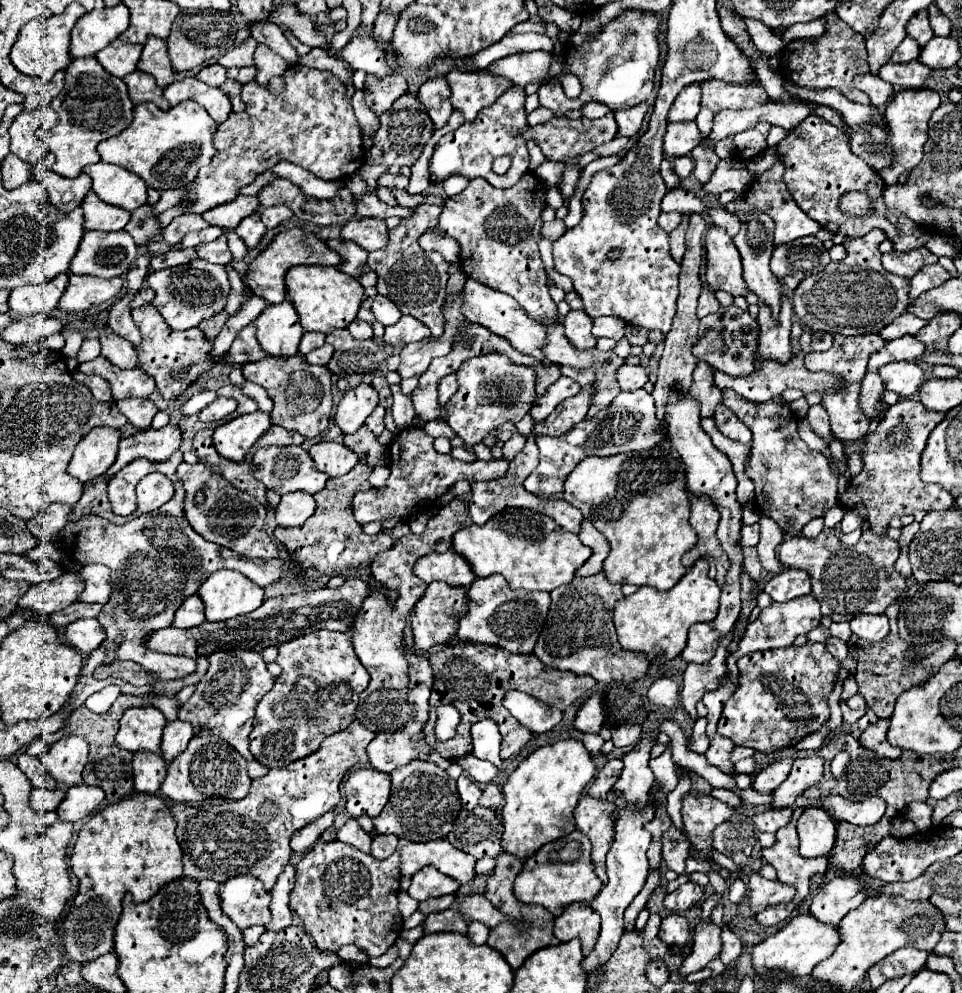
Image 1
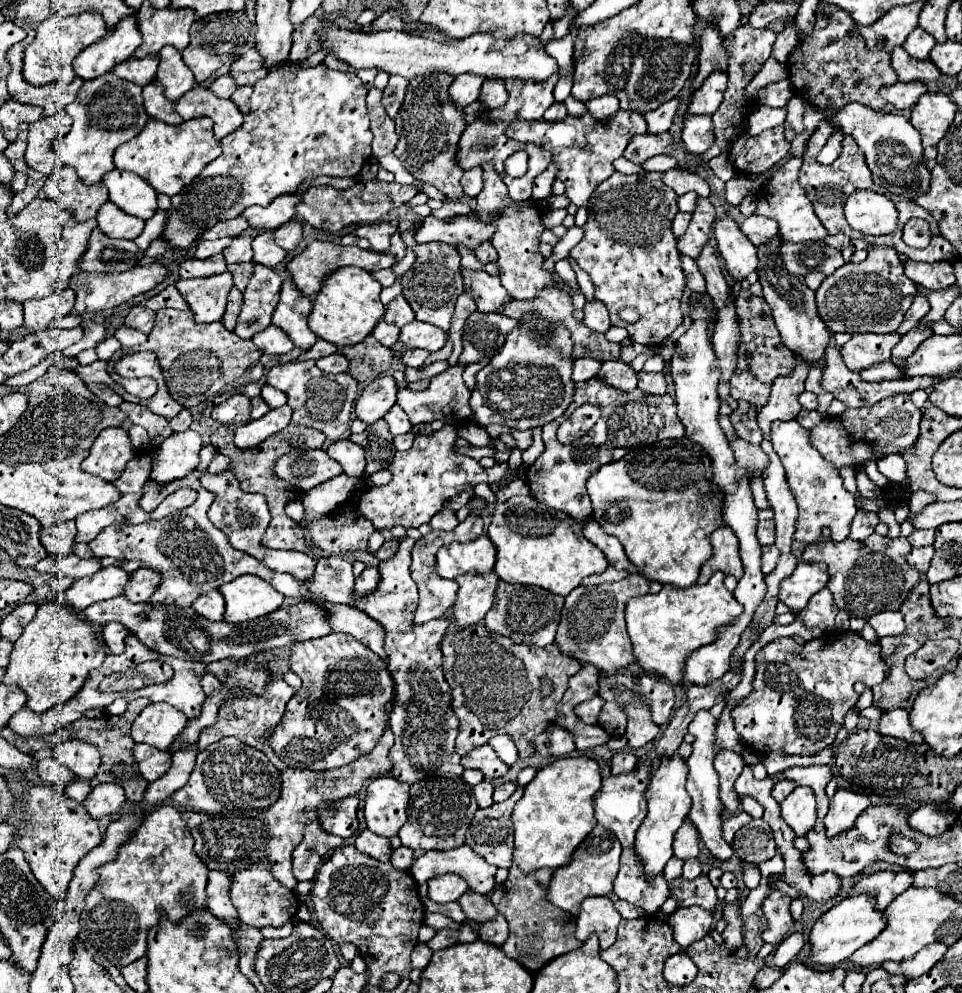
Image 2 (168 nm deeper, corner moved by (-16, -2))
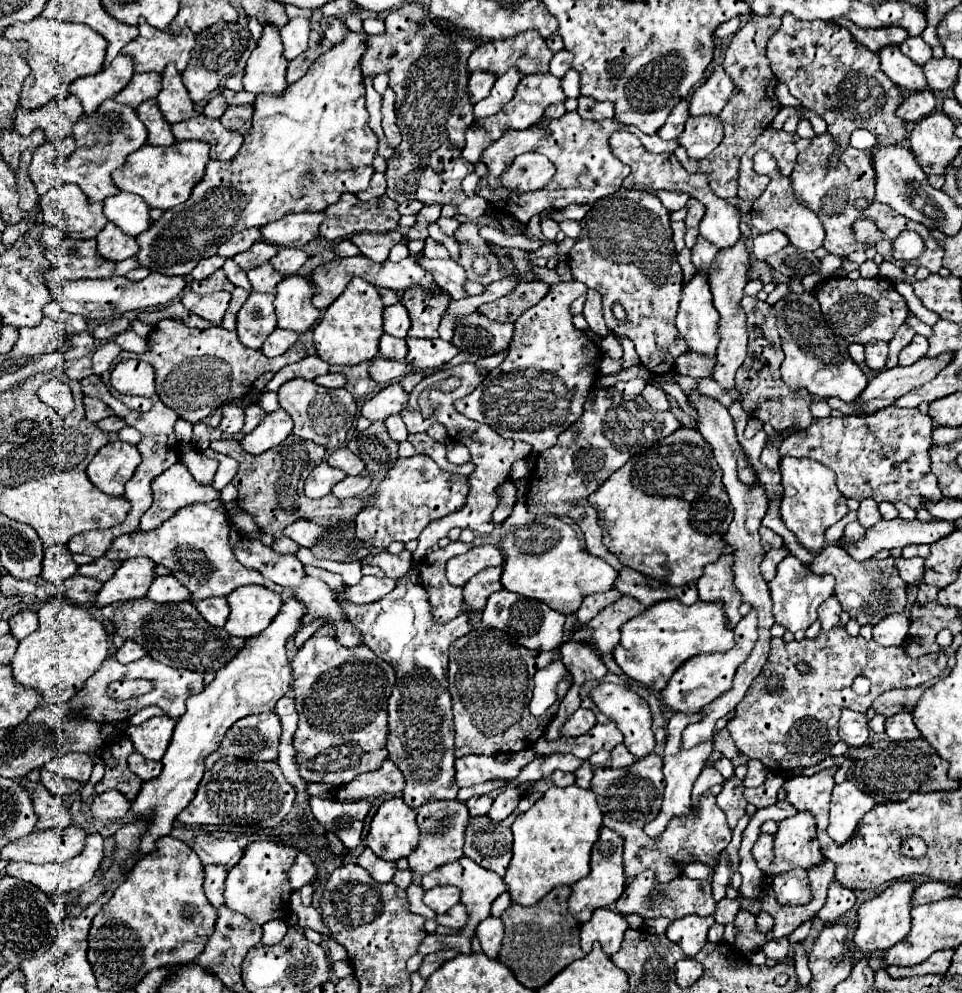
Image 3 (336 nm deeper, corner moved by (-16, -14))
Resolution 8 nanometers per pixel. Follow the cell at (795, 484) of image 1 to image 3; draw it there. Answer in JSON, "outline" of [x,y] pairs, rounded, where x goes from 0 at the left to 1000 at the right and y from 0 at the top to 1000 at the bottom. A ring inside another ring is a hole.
{"outline":[[[813,461],[811,467],[815,499],[811,506],[811,522],[817,532],[827,538],[832,548],[842,556],[852,556],[857,550],[857,536],[881,518],[879,502],[869,491],[869,479],[857,467],[842,461]]]}

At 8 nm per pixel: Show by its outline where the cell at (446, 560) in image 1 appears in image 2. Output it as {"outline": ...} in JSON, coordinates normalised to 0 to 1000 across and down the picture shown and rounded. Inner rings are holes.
{"outline":[[[503,538],[493,546],[459,550],[453,562],[453,576],[466,584],[484,576],[507,578],[514,572],[514,562],[516,562],[516,552]]]}

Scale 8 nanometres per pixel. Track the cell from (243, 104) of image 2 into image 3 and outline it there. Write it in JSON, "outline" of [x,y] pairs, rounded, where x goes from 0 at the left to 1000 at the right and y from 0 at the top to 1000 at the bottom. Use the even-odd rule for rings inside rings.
{"outline":[[[237,107],[235,113],[231,115],[229,123],[237,129],[237,131],[245,131],[252,137],[258,135],[258,131],[262,129],[262,107]]]}

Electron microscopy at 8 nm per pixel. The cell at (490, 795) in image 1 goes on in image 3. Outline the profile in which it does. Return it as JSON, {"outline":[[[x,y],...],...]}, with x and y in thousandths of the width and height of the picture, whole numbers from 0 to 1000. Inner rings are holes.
{"outline":[[[528,792],[526,796],[522,796],[516,802],[516,806],[514,806],[514,810],[511,810],[509,818],[507,818],[507,824],[511,824],[514,828],[520,828],[520,826],[528,824],[534,818],[534,814],[538,812],[541,804],[543,804],[541,796],[536,792]]]}

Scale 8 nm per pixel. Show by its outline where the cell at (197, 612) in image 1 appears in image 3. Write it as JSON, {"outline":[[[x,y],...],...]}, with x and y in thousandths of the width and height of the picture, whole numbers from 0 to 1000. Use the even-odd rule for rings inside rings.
{"outline":[[[214,602],[208,606],[202,606],[202,610],[214,622],[214,626],[218,626],[225,632],[231,632],[237,624],[237,618],[239,618],[235,602]]]}

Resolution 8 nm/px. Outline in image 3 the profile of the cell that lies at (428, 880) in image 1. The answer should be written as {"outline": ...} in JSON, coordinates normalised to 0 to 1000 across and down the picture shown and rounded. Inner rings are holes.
{"outline":[[[453,892],[441,896],[441,910],[447,912],[453,920],[466,918],[476,908],[478,908],[478,896],[474,892]]]}

